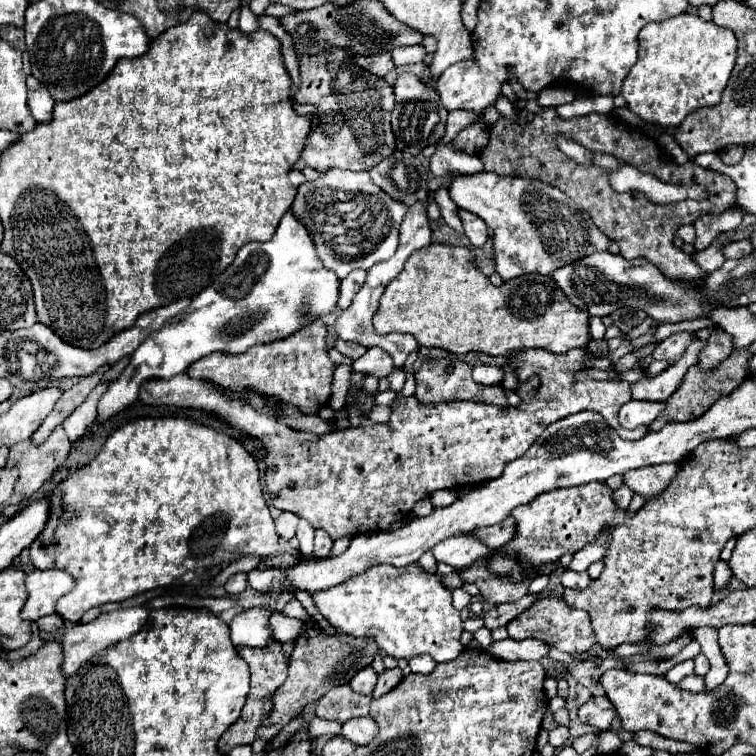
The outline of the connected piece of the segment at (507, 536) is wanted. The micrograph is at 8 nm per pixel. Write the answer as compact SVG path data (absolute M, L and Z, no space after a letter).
M510 516L510 518L506 518L506 520L500 522L500 524L494 524L494 526L490 526L490 528L478 528L478 530L474 530L472 534L478 534L478 538L480 538L482 542L486 542L490 548L498 550L498 548L502 548L506 542L512 542L512 540L514 540L516 522L514 522L514 518Z

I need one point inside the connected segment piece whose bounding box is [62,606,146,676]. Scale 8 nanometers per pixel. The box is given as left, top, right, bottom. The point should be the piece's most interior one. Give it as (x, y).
(82, 641)

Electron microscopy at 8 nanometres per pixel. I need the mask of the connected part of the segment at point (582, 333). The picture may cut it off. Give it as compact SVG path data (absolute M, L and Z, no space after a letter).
M430 244L426 248L416 250L404 264L404 270L386 286L382 298L380 298L380 308L374 316L374 328L378 334L390 334L390 332L402 332L402 334L410 334L416 338L416 342L420 346L426 346L426 348L442 348L442 350L448 350L452 354L466 354L466 352L484 352L484 354L490 354L490 356L512 356L512 354L518 354L522 350L528 350L528 348L546 348L550 350L552 354L566 354L568 350L572 348L580 348L580 346L586 346L590 340L588 340L588 314L576 306L572 306L566 296L562 294L562 290L554 284L554 280L550 276L542 276L542 274L524 274L520 278L514 278L514 280L508 280L504 282L502 286L494 286L472 262L470 262L470 252L472 252L473 260L473 247L462 246L448 246L448 244Z

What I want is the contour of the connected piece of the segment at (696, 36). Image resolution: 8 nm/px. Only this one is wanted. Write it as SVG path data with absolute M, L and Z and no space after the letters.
M680 14L664 22L646 24L640 32L638 62L630 68L622 84L626 108L644 122L662 128L680 126L680 122L702 106L714 106L736 62L736 38L730 30L704 22L700 16Z

